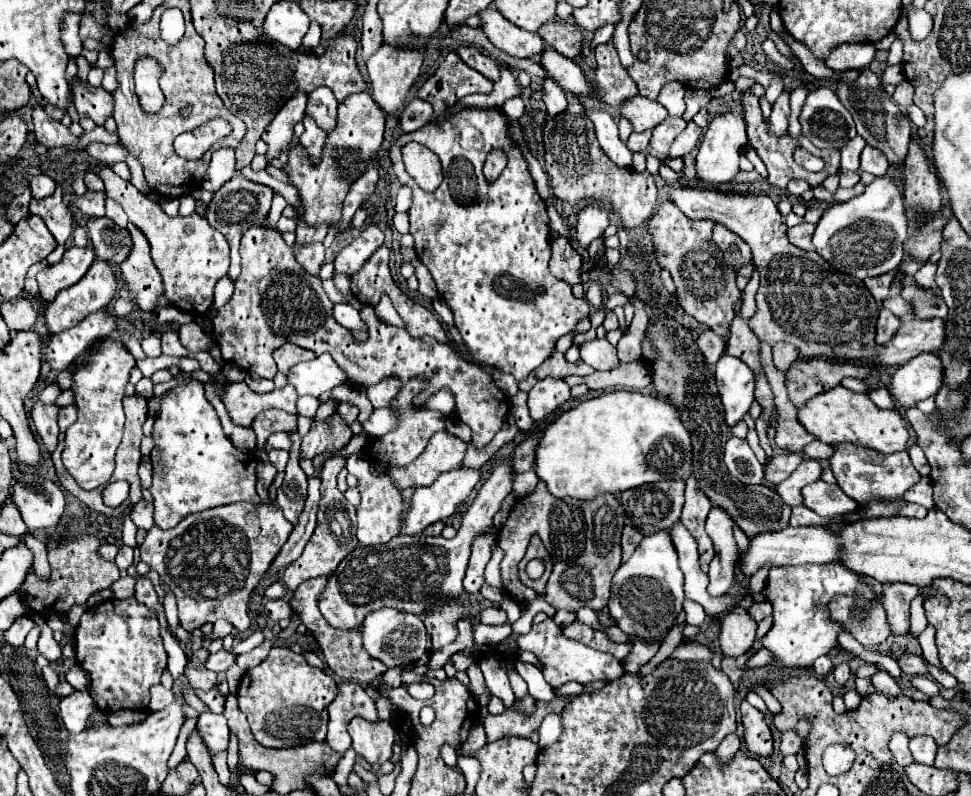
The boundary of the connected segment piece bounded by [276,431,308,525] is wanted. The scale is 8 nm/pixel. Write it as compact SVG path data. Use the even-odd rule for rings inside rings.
M294 431L290 433L292 439L292 449L290 449L290 461L286 465L284 471L284 483L278 489L278 497L276 503L280 505L284 517L292 523L298 525L300 513L304 509L304 501L306 501L306 487L308 487L308 477L302 471L302 467L298 465L298 457L300 457L300 435Z

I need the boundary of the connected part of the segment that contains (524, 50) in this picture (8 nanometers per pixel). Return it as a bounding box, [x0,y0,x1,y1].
[480,5,546,59]

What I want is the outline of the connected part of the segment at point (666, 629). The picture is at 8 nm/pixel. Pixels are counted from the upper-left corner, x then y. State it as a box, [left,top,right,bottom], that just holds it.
[608,531,684,643]

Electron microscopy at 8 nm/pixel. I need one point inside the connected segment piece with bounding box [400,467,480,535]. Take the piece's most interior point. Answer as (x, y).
(430, 504)

